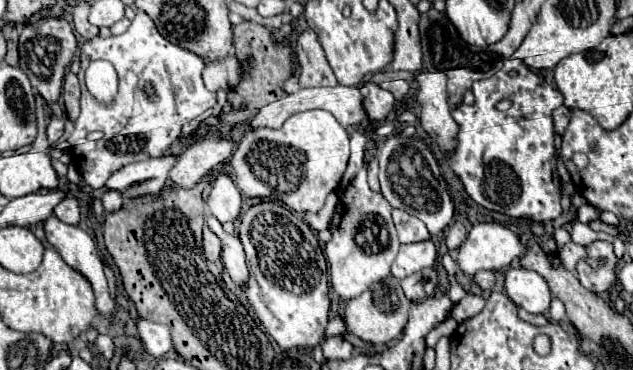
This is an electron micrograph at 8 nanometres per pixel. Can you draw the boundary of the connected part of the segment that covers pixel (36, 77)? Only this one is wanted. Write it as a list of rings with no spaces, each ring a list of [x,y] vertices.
[[[63,16],[41,18],[37,22],[29,22],[23,26],[19,36],[19,68],[27,74],[31,86],[47,100],[47,104],[59,100],[63,78],[67,74],[75,50],[77,50],[75,32]]]

